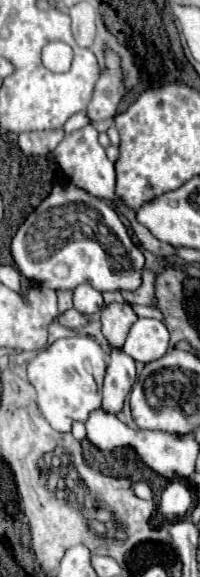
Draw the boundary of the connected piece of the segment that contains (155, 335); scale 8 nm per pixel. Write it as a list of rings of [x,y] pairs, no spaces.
[[[138,318],[130,328],[130,334],[122,350],[136,362],[152,362],[166,354],[168,350],[168,330],[160,320]]]

